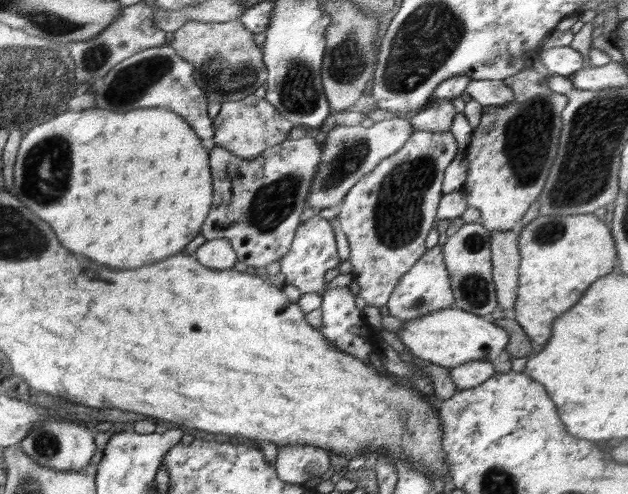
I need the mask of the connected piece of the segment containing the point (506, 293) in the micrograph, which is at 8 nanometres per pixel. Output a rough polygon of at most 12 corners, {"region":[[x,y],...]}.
{"region":[[492,233],[496,299],[511,315],[518,299],[519,236]]}

